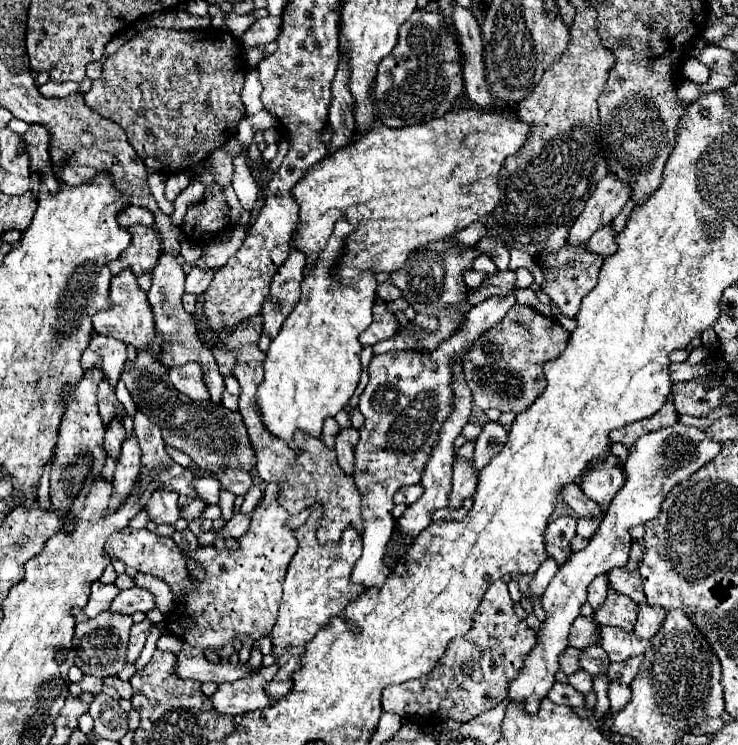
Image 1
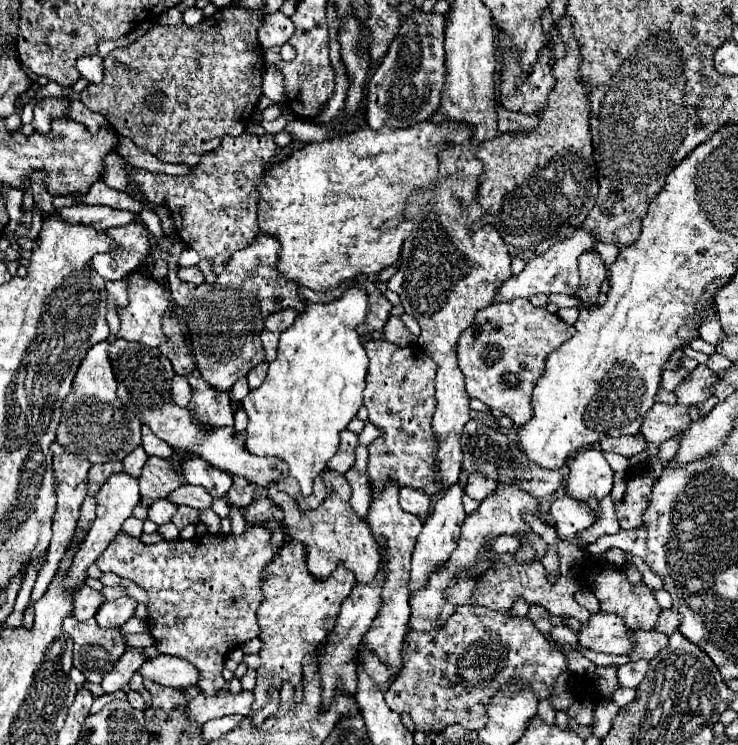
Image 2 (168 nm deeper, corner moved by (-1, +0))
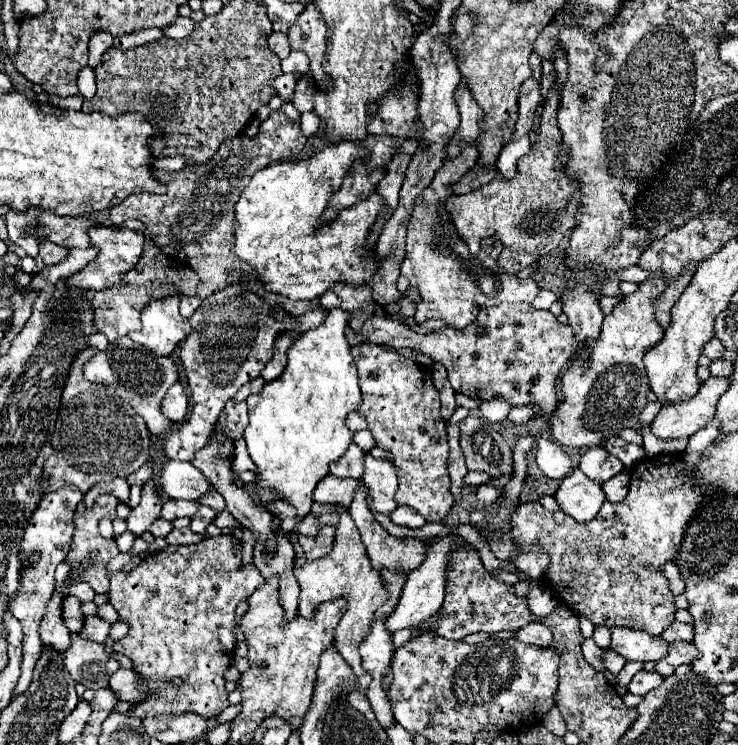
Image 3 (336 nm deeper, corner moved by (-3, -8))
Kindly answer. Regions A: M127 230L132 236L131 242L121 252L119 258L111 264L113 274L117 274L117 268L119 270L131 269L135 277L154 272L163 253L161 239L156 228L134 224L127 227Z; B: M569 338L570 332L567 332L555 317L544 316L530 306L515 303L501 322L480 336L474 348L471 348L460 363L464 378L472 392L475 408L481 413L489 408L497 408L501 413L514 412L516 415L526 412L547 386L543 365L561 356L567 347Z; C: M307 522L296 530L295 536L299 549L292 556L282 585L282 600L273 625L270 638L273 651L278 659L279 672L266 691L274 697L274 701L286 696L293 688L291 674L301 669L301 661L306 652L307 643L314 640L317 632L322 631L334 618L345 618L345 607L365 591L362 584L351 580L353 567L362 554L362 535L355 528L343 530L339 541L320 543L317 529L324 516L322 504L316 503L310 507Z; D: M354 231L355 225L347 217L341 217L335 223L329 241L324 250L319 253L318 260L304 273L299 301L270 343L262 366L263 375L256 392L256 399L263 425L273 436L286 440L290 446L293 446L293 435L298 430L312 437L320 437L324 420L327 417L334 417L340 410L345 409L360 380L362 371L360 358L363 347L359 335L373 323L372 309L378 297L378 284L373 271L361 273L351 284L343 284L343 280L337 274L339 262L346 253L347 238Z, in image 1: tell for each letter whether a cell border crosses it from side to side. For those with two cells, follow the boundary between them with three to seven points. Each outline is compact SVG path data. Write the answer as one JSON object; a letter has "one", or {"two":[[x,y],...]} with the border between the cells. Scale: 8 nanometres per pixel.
{"A":"one","B":"one","C":"one","D":"one"}

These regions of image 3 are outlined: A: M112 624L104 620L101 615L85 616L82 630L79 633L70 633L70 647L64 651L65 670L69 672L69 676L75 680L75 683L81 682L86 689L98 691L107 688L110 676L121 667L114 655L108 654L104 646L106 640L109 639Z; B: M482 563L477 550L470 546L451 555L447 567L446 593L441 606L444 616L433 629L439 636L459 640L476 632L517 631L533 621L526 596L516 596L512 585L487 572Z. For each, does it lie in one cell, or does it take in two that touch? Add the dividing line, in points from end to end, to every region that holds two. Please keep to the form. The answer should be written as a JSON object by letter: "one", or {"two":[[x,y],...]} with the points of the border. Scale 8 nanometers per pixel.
{"A":{"two":[[78,633],[91,640],[103,644]]},"B":"one"}

